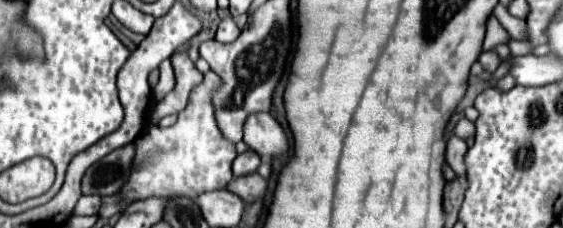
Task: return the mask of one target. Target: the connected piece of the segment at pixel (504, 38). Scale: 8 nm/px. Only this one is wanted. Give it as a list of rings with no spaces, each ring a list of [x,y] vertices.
[[[489,17],[489,23],[487,23],[487,35],[485,35],[485,43],[483,43],[483,49],[493,49],[501,43],[509,43],[511,37],[509,33],[501,27],[501,23],[495,19],[495,17]]]

